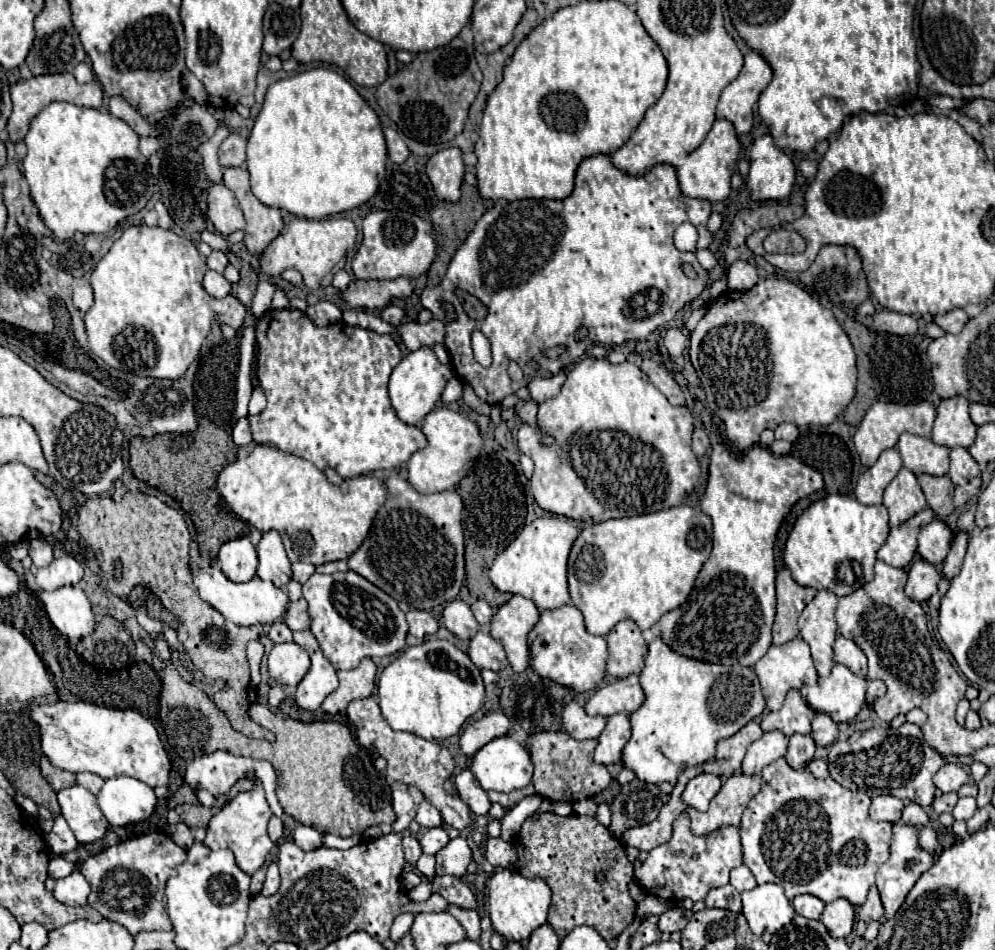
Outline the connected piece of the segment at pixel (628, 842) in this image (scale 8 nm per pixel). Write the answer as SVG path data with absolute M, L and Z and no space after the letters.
M685 770L679 776L679 780L677 780L677 784L675 784L675 788L673 788L673 792L669 796L669 802L661 808L657 820L653 820L651 824L643 824L643 826L629 828L627 832L623 832L621 840L625 842L625 846L635 846L639 850L647 850L649 852L655 846L659 846L659 844L663 844L663 842L667 842L671 838L671 824L673 824L673 820L681 812L685 812L685 808L687 808L683 804L683 800L681 800L681 792L683 792L687 780L689 778L687 778L687 770Z

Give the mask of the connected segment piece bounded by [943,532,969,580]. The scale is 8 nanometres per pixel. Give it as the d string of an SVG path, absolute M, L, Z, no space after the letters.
M957 532L955 538L953 538L953 544L951 544L951 552L947 554L945 562L943 562L943 576L947 580L951 580L953 576L959 574L961 570L961 564L963 564L963 558L965 558L965 550L967 550L967 534L961 534Z

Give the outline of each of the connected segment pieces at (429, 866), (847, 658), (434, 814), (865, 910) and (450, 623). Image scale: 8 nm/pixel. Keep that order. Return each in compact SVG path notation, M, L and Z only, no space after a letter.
M421 854L419 862L417 862L417 870L419 870L425 878L433 878L433 876L435 876L435 856Z
M839 634L835 640L835 646L833 646L833 652L835 652L835 662L845 664L851 672L855 672L855 674L867 672L867 656L853 640Z
M423 800L423 802L419 804L415 822L417 822L421 828L437 828L437 826L443 824L439 810L437 810L433 804L429 804L427 800Z
M871 886L867 902L859 908L859 918L863 922L871 922L871 920L879 920L883 916L883 904L879 898L879 890L875 886Z
M453 600L445 606L443 626L461 640L471 638L479 632L479 622L475 620L469 604L465 604L463 600Z

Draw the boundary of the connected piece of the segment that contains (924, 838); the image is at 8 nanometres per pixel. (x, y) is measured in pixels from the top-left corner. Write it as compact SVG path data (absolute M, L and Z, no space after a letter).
M923 826L923 828L919 830L919 846L921 846L923 850L927 850L929 854L935 852L937 834L935 834L935 830L933 830L931 826Z

